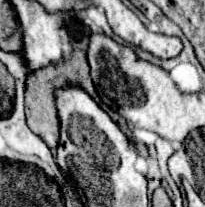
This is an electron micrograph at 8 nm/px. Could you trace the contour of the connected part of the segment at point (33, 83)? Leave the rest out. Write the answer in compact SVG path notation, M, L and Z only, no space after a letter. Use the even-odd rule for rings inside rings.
M76 45L72 49L70 59L62 59L60 63L46 65L46 67L30 71L26 75L26 95L24 95L26 97L26 121L28 121L28 127L46 141L46 145L52 149L52 153L56 153L56 145L58 145L58 119L56 119L56 107L54 107L52 91L56 87L62 87L64 83L80 83L80 87L84 87L100 103L98 93L94 89L94 83L90 79L90 69L88 69L86 49L84 47Z

